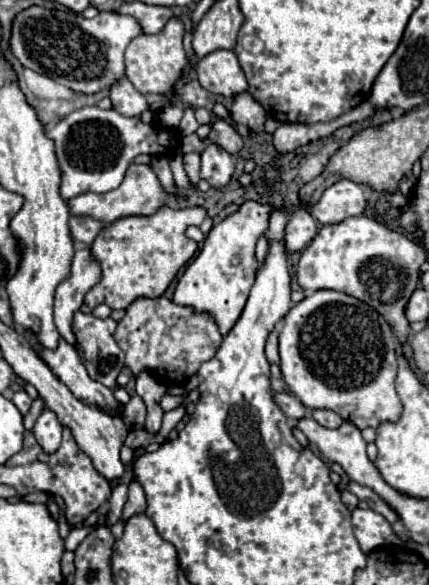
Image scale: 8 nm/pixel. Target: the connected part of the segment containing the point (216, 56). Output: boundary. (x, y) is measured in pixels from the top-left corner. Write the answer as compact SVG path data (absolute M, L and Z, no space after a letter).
M213 51L205 55L197 65L197 79L201 87L215 95L235 97L241 91L247 91L245 73L233 51Z

